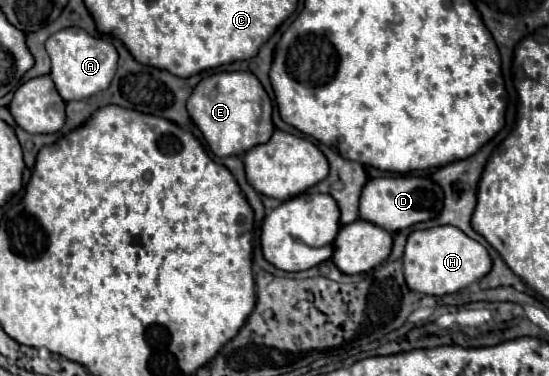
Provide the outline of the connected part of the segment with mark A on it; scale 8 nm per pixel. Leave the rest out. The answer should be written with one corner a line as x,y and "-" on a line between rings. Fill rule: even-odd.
68,27
68,29
62,29
54,35
50,35
46,41
46,51
52,59
50,77
54,79
54,85
60,93
60,97
64,97
64,101
88,99
94,93
108,89
108,85
116,73
116,65
118,65
116,47
102,37
88,35
80,27

